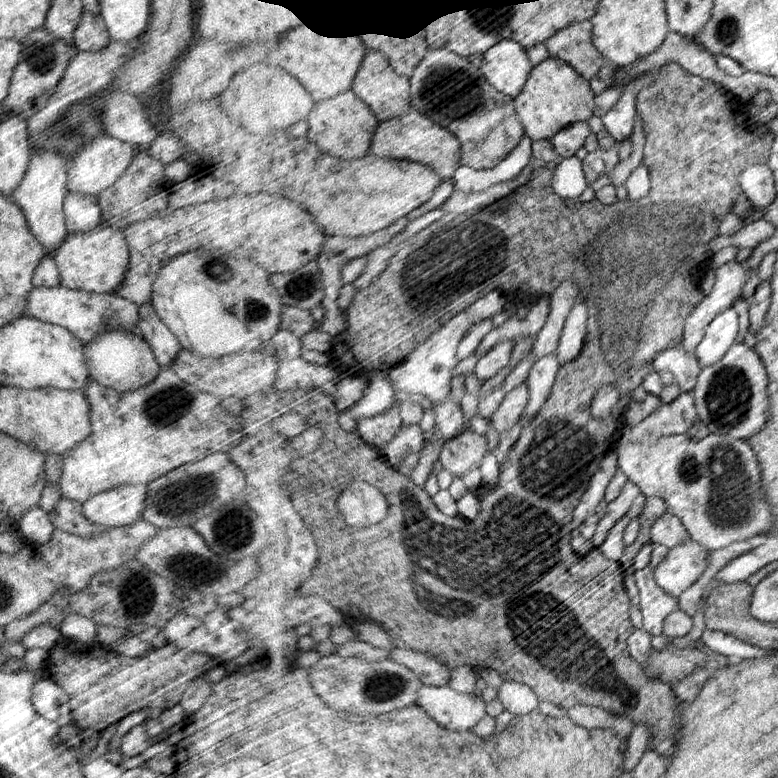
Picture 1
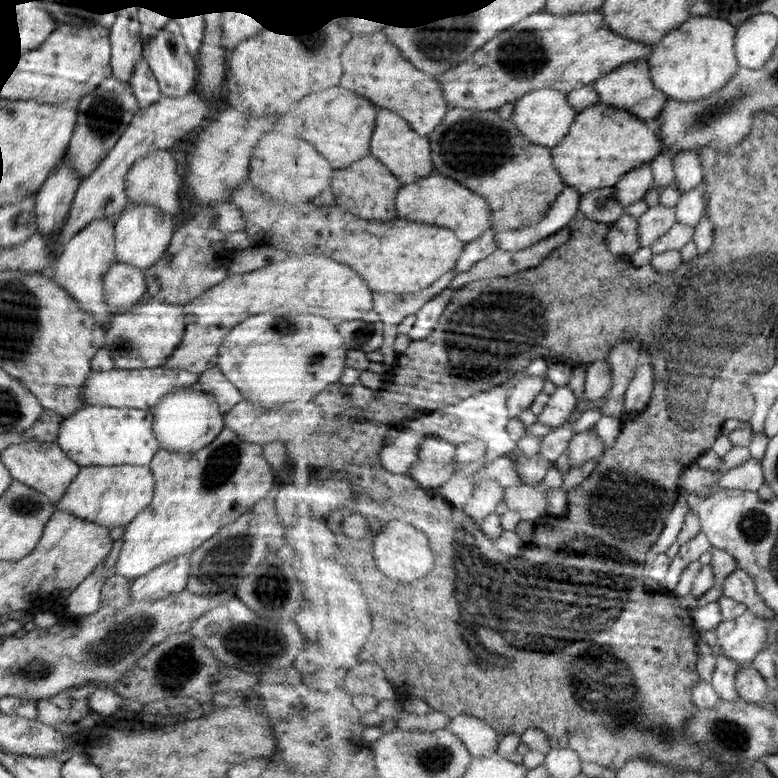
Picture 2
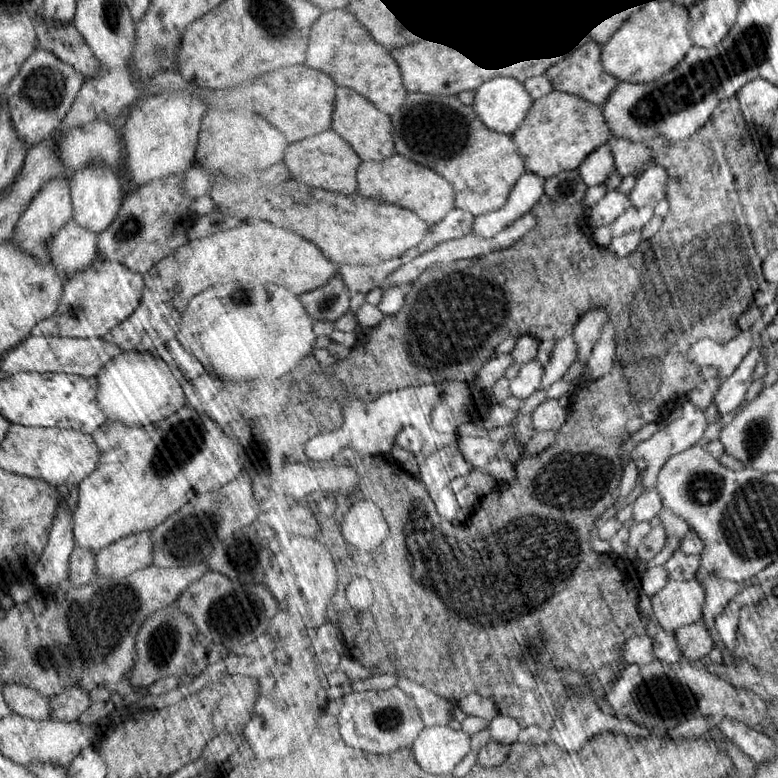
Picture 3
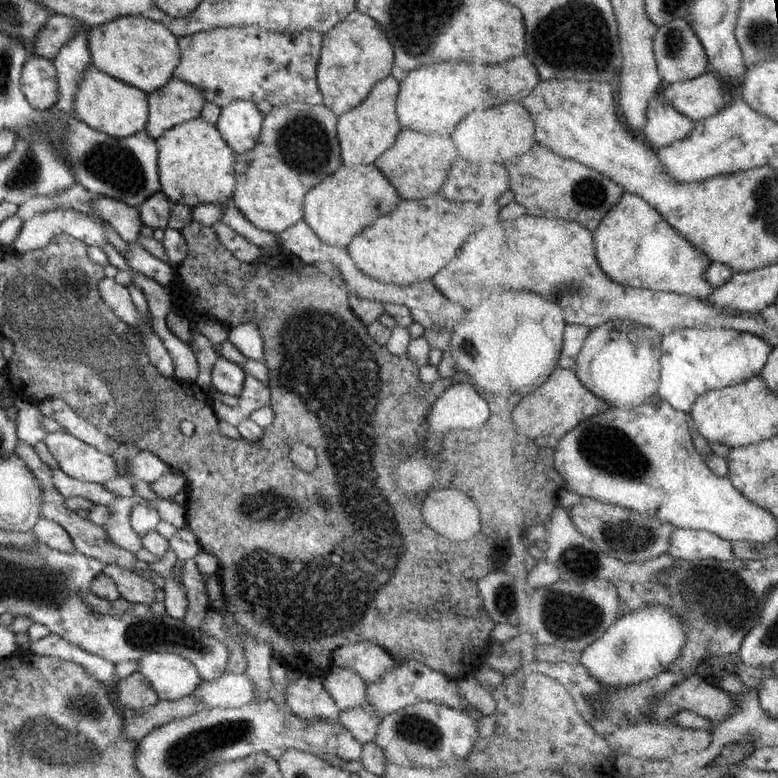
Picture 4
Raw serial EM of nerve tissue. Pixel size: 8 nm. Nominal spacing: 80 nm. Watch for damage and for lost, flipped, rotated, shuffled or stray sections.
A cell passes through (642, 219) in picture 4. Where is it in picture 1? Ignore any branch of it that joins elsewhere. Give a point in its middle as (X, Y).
(96, 261)

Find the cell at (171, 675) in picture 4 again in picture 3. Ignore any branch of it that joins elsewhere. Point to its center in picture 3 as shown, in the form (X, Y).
(680, 605)

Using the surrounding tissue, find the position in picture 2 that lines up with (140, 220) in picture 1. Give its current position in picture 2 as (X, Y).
(190, 295)

